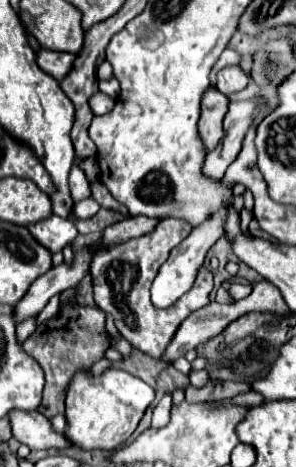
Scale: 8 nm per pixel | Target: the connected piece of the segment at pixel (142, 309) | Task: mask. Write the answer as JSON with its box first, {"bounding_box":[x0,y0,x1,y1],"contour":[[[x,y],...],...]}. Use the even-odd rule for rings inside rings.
{"bounding_box":[91,219,213,359],"contour":[[[163,219],[149,235],[141,235],[141,239],[131,239],[129,243],[121,243],[121,247],[109,247],[109,251],[97,251],[91,263],[95,303],[103,311],[113,315],[115,327],[133,347],[141,349],[153,359],[161,359],[163,349],[169,345],[179,323],[193,311],[209,303],[209,293],[213,289],[213,275],[203,266],[198,271],[191,290],[168,309],[155,309],[149,301],[149,287],[159,267],[167,261],[169,251],[177,247],[189,233],[191,233],[191,225],[187,221]]]}

